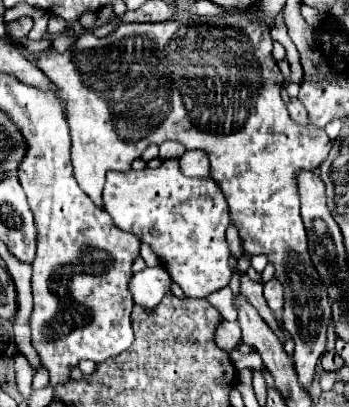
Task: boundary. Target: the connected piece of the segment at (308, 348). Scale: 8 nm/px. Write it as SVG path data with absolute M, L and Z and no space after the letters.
M179 16L175 20L167 20L167 22L153 22L153 24L119 24L119 28L103 38L97 38L93 34L83 34L77 38L77 42L65 50L65 52L57 52L53 46L43 50L43 52L29 52L23 44L19 44L21 54L33 62L57 88L63 106L65 106L65 118L71 130L71 158L73 158L73 168L75 168L75 178L77 184L81 186L81 190L85 190L91 200L101 206L101 190L105 184L105 174L107 170L119 170L125 172L131 168L131 162L135 158L141 156L141 150L145 150L151 144L163 144L165 140L175 140L181 142L185 148L193 150L199 148L209 156L211 162L211 176L213 180L221 186L221 192L227 198L229 204L229 212L231 212L231 222L239 228L239 236L245 242L247 252L253 254L265 254L269 264L275 266L275 278L281 282L283 286L283 296L285 296L285 304L283 304L283 318L281 318L281 326L283 330L287 330L295 342L295 368L299 374L299 382L301 388L309 390L311 380L315 378L315 366L319 362L319 358L325 352L325 336L327 336L327 326L331 322L331 304L329 304L329 294L325 290L325 284L321 282L321 276L317 274L311 258L309 258L309 248L307 248L307 232L299 214L299 194L297 194L297 180L295 180L295 172L297 170L317 170L321 166L321 162L329 156L331 150L331 140L325 134L323 128L299 128L291 118L289 112L285 108L285 102L281 100L281 84L283 84L283 74L277 68L277 62L271 54L273 50L273 40L269 36L269 30L265 30L265 24L257 24L253 20L221 20L221 16Z

